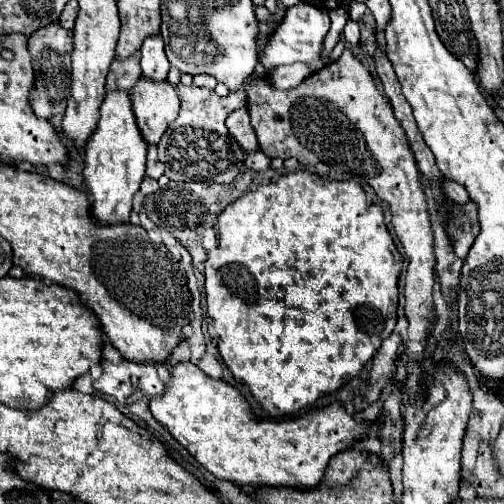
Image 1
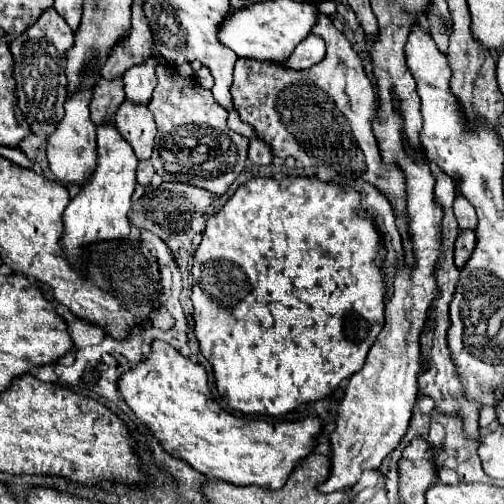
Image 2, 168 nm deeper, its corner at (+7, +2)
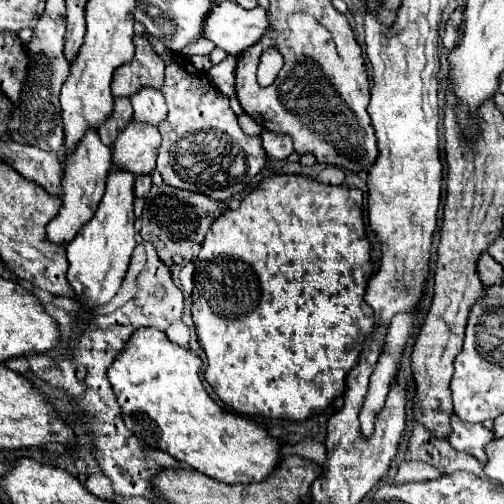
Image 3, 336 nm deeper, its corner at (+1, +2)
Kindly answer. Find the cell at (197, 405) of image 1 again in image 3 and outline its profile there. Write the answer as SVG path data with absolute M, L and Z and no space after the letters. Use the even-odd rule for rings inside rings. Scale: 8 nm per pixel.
M155 328L137 330L107 372L117 402L123 410L125 426L149 448L163 450L209 478L219 482L263 482L263 478L267 478L267 474L279 466L279 458L283 458L279 440L251 418L229 414L217 406L199 378L201 366L203 362L197 354L173 344L163 332Z

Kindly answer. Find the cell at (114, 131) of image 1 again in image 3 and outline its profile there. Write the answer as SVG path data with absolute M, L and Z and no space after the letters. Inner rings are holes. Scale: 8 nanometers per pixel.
M111 168L107 176L107 188L95 216L77 232L77 236L67 244L69 272L67 280L73 286L77 300L85 310L107 304L119 290L121 280L125 278L131 252L135 248L135 174Z

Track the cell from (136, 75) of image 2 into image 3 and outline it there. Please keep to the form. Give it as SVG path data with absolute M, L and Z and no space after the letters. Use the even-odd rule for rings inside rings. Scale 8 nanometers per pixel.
M143 86L135 98L131 98L133 104L133 118L139 122L149 122L149 124L159 124L167 116L167 104L161 94L161 90L155 90L151 86Z

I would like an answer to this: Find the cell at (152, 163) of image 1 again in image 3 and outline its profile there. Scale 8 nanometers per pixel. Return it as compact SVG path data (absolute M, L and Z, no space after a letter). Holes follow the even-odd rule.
M151 174L137 176L137 180L135 180L135 196L137 196L137 198L147 198L151 186L153 186L153 182L151 182Z

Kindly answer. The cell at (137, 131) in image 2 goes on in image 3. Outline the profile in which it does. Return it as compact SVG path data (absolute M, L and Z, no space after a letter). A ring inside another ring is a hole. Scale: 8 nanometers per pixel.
M131 120L123 134L113 144L113 166L139 174L155 170L155 156L161 144L161 134L155 126L143 126L143 122Z

